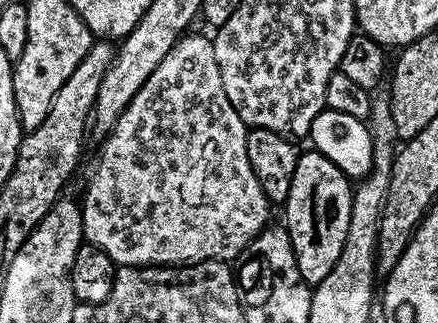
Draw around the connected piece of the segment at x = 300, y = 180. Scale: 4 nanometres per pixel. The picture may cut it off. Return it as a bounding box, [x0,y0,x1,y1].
[284,148,352,284]

